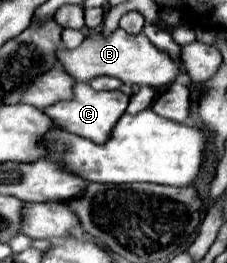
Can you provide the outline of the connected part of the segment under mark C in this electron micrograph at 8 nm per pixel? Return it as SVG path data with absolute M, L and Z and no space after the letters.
M76 82L72 100L56 102L54 106L44 108L42 112L52 120L52 124L58 130L72 132L76 136L82 136L82 138L88 138L96 144L102 144L102 142L106 142L106 138L108 138L110 130L114 128L114 124L118 122L118 118L126 112L126 106L128 106L128 96L120 90L96 92L96 90L92 90L92 86L88 82Z

